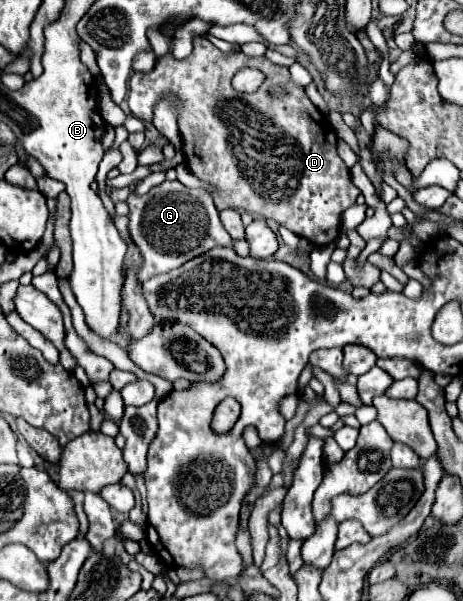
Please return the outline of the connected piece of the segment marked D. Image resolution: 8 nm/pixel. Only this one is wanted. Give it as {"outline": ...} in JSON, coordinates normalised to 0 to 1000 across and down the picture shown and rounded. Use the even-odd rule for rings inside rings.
{"outline":[[[421,62],[417,88],[408,95],[387,101],[378,95],[352,92],[339,95],[330,118],[283,121],[274,155],[283,188],[296,198],[326,198],[330,175],[352,155],[378,155],[391,165],[387,225],[395,231],[404,281],[425,298],[460,308],[460,331],[473,351],[503,344],[568,358],[572,364],[598,368],[603,374],[620,378],[646,394],[667,398],[680,408],[706,408],[732,394],[737,354],[767,341],[767,331],[780,324],[780,318],[758,304],[754,285],[728,258],[728,228],[711,208],[711,198],[667,168],[659,148],[629,135],[620,111],[594,108],[577,95],[538,95],[521,85],[482,88],[451,68]],[[529,111],[555,111],[572,121],[572,135],[551,155],[512,155],[499,141],[503,125]],[[590,141],[611,141],[620,148],[620,161],[611,168],[590,168],[581,161],[581,148]]]}

